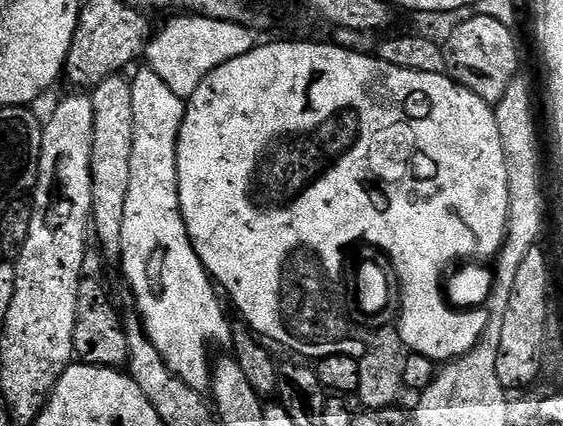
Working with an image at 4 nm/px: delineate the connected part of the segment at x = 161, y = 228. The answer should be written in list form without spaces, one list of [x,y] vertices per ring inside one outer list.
[[[142,67],[130,81],[132,87],[132,119],[134,138],[132,139],[132,180],[128,182],[128,200],[124,203],[124,227],[122,228],[122,273],[134,292],[138,303],[137,314],[156,351],[168,363],[168,367],[188,387],[206,391],[212,385],[212,356],[210,341],[229,342],[232,325],[226,322],[226,313],[218,302],[219,290],[206,268],[200,263],[190,242],[188,227],[180,207],[178,190],[178,136],[182,120],[186,114],[186,101],[156,75],[149,67]]]

